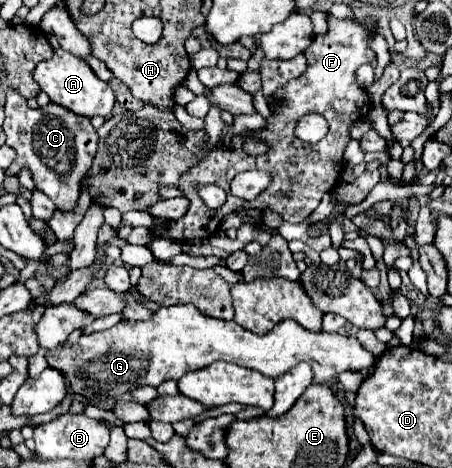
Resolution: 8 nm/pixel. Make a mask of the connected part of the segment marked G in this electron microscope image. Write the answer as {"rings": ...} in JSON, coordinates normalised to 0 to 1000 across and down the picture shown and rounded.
{"rings":[[[431,652],[356,656],[325,686],[272,682],[246,703],[179,716],[170,733],[144,729],[131,746],[104,750],[108,784],[135,793],[157,835],[201,861],[250,861],[303,827],[352,827],[369,810],[392,814],[409,797],[449,788],[449,780],[485,767],[564,788],[604,810],[675,771],[692,784],[697,818],[728,818],[768,788],[821,788],[821,754],[785,720],[719,707],[692,712],[653,686],[622,686],[573,720],[520,686],[458,677]]]}

